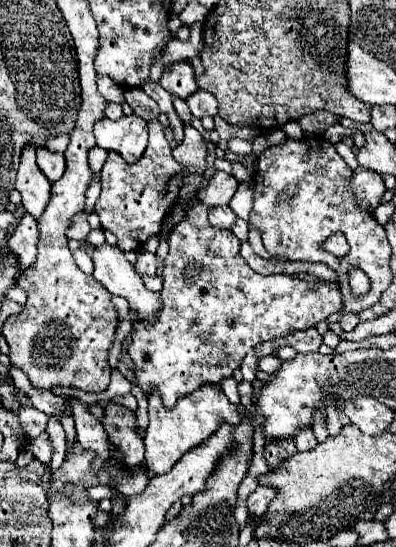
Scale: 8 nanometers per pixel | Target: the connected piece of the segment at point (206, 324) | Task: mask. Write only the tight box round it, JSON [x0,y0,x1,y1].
[128,203,342,409]

